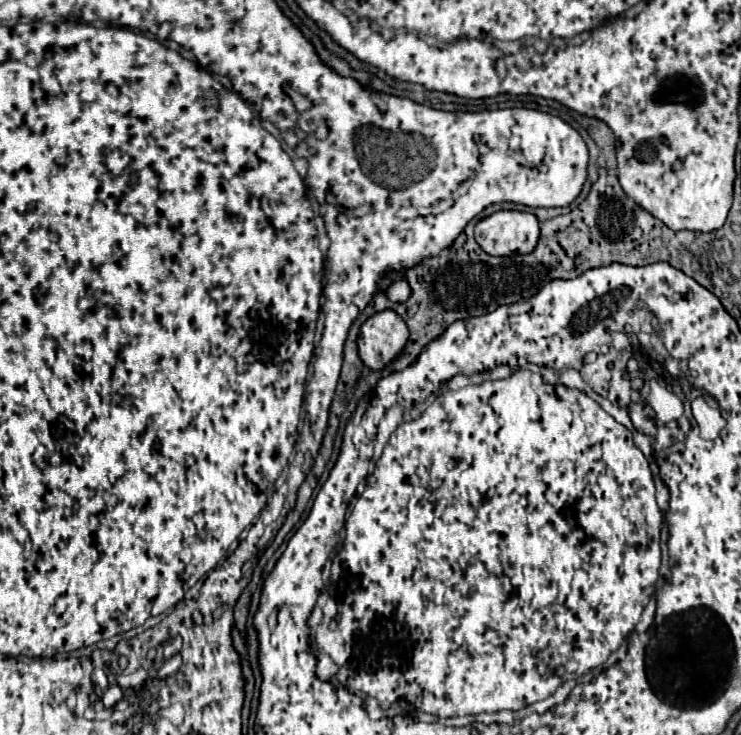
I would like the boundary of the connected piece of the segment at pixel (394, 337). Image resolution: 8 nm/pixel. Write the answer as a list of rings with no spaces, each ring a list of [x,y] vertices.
[[[393,309],[379,311],[361,325],[357,339],[359,357],[369,369],[379,371],[403,351],[407,339],[409,329],[405,321]]]

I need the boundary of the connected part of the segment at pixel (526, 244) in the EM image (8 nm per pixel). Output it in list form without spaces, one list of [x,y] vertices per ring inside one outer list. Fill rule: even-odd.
[[[495,211],[475,225],[475,241],[489,255],[531,253],[539,239],[539,221],[525,211]]]

